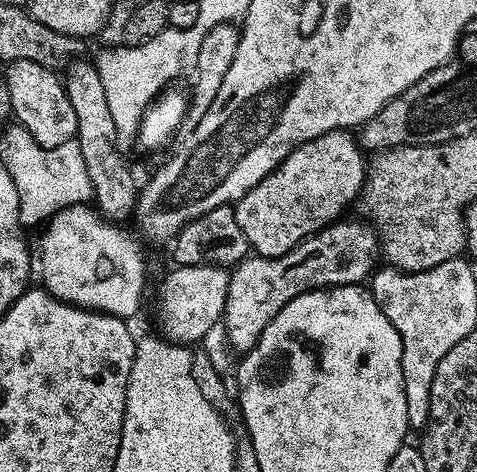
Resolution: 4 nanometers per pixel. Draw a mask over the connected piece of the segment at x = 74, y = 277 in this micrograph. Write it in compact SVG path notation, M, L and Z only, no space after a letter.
M83 204L61 209L47 222L46 228L48 230L40 241L40 253L38 249L38 265L44 268L43 288L68 305L109 313L111 317L132 319L144 297L144 257L135 239L126 230L120 229L124 227L109 221L95 208Z

